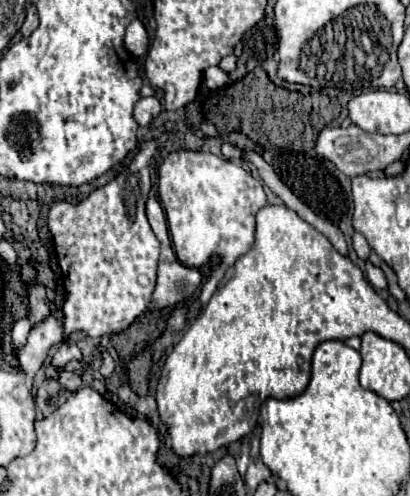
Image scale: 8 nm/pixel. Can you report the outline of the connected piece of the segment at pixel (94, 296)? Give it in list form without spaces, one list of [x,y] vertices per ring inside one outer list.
[[[158,138],[142,142],[134,160],[106,186],[78,204],[56,202],[48,212],[48,228],[54,236],[56,258],[68,292],[60,308],[64,340],[76,330],[93,338],[122,332],[147,310],[156,284],[160,250],[144,214],[150,192],[150,160],[156,148]]]

